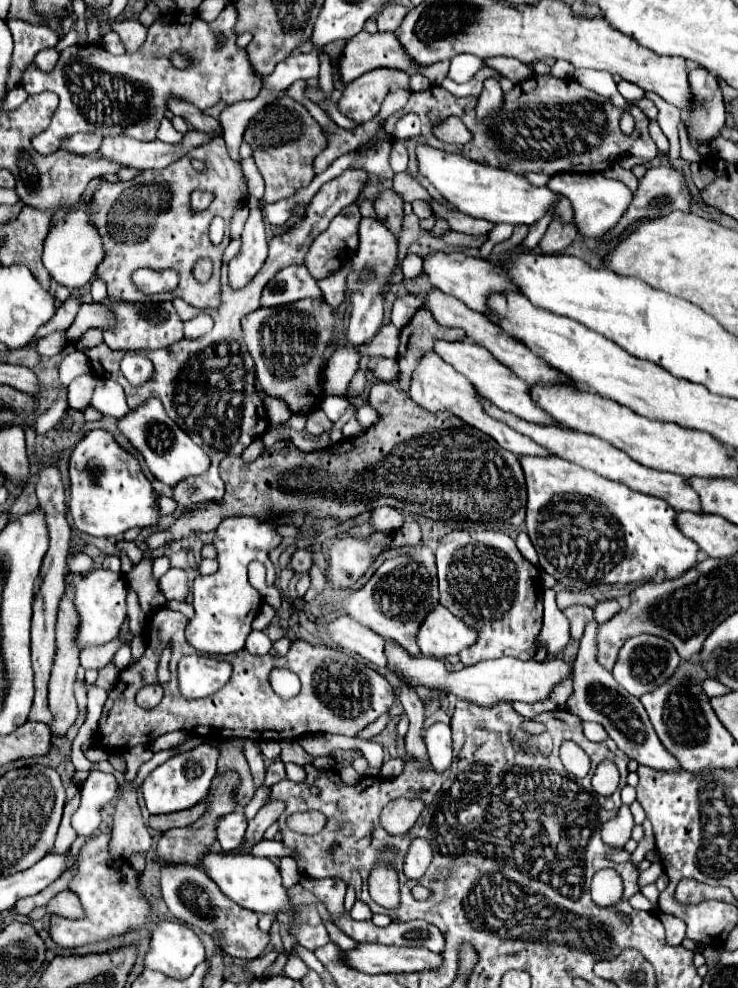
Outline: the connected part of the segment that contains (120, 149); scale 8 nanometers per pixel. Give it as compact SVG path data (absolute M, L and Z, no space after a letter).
M191 129L183 135L181 143L169 145L157 139L143 143L137 139L129 139L125 135L107 135L101 145L101 155L135 169L165 169L175 159L181 159L181 155L193 151L193 147L209 143L209 139L215 137L219 137L219 133L203 133Z

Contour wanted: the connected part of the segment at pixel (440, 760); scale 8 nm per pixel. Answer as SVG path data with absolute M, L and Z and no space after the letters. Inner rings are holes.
M433 723L429 729L425 729L423 735L427 755L435 771L445 771L453 761L453 747L451 747L451 727L447 723Z

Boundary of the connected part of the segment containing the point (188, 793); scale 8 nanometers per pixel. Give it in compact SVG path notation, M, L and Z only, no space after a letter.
M203 743L185 753L171 757L163 765L159 765L155 771L151 771L149 777L141 785L143 799L145 799L149 813L153 815L155 813L175 813L175 811L191 809L199 801L203 801L209 791L211 779L217 773L217 759L219 759L219 749Z

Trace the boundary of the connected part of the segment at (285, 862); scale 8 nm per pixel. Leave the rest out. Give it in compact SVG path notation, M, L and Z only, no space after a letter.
M283 857L279 869L281 869L281 877L283 877L283 887L285 889L289 889L289 887L293 887L293 885L299 883L301 874L294 859Z

